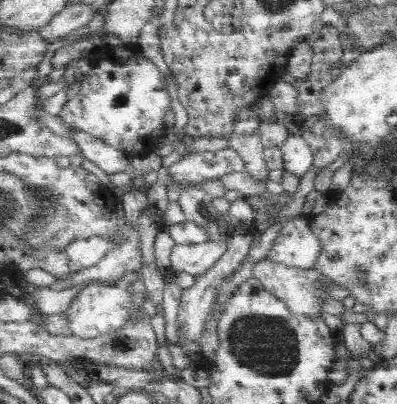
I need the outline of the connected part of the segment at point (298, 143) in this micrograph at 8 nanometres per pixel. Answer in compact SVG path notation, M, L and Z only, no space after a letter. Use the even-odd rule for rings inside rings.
M299 132L288 135L281 150L283 167L288 173L301 178L312 167L312 150Z

